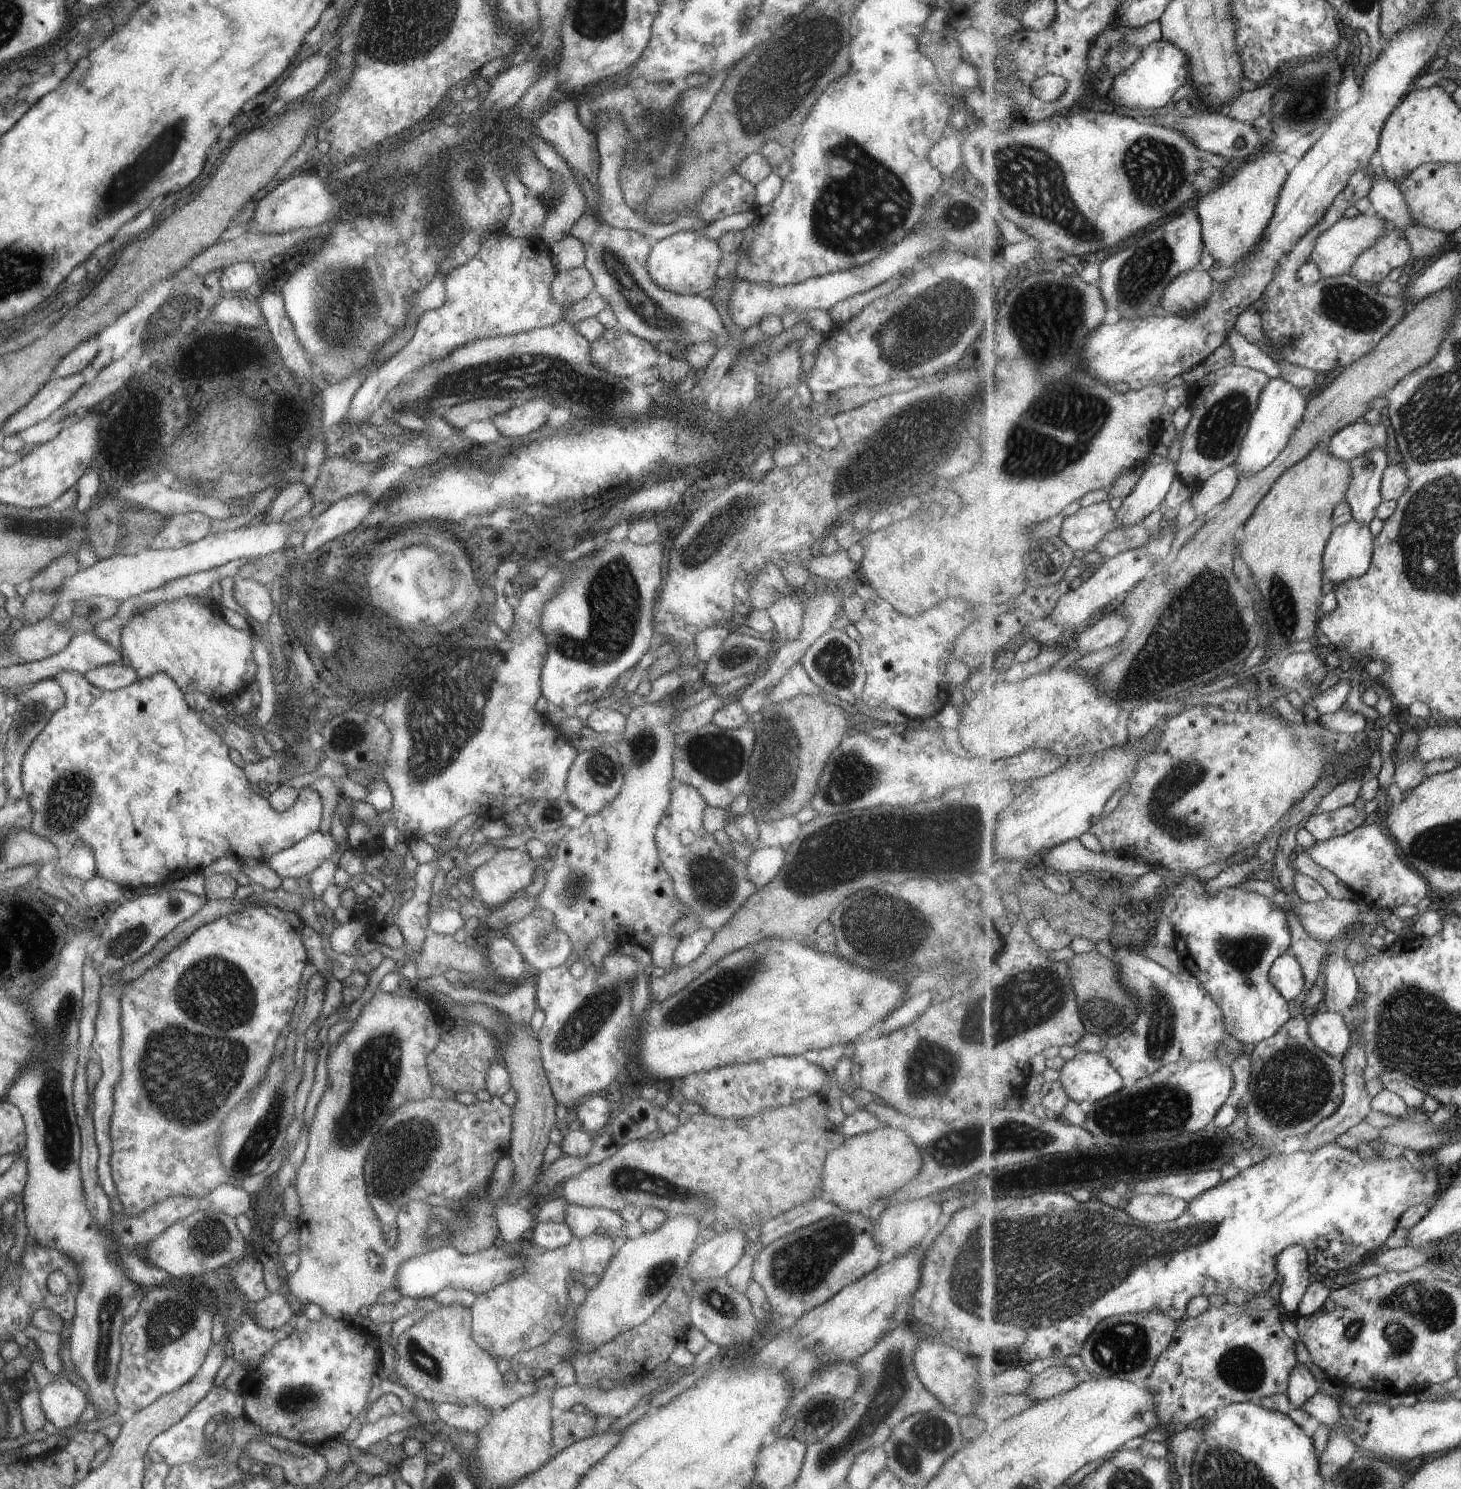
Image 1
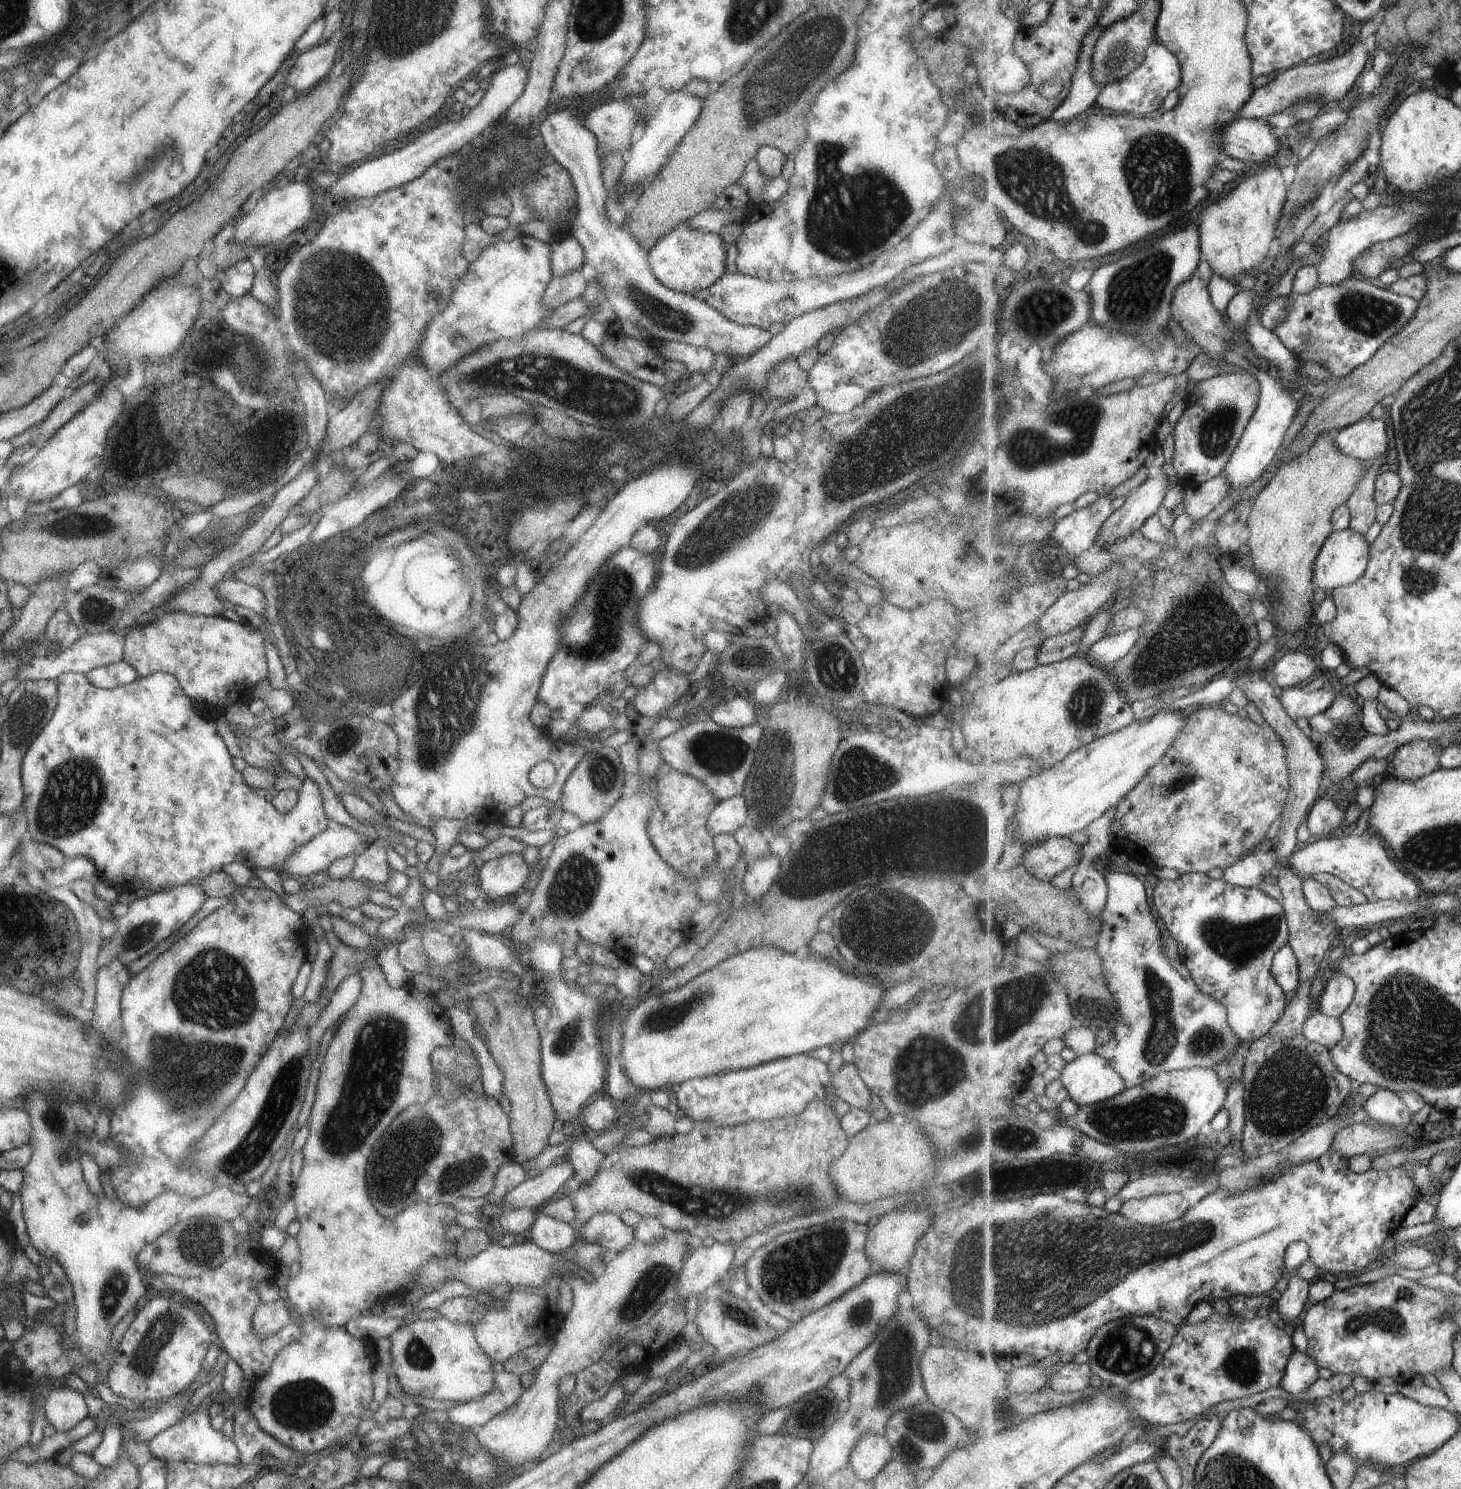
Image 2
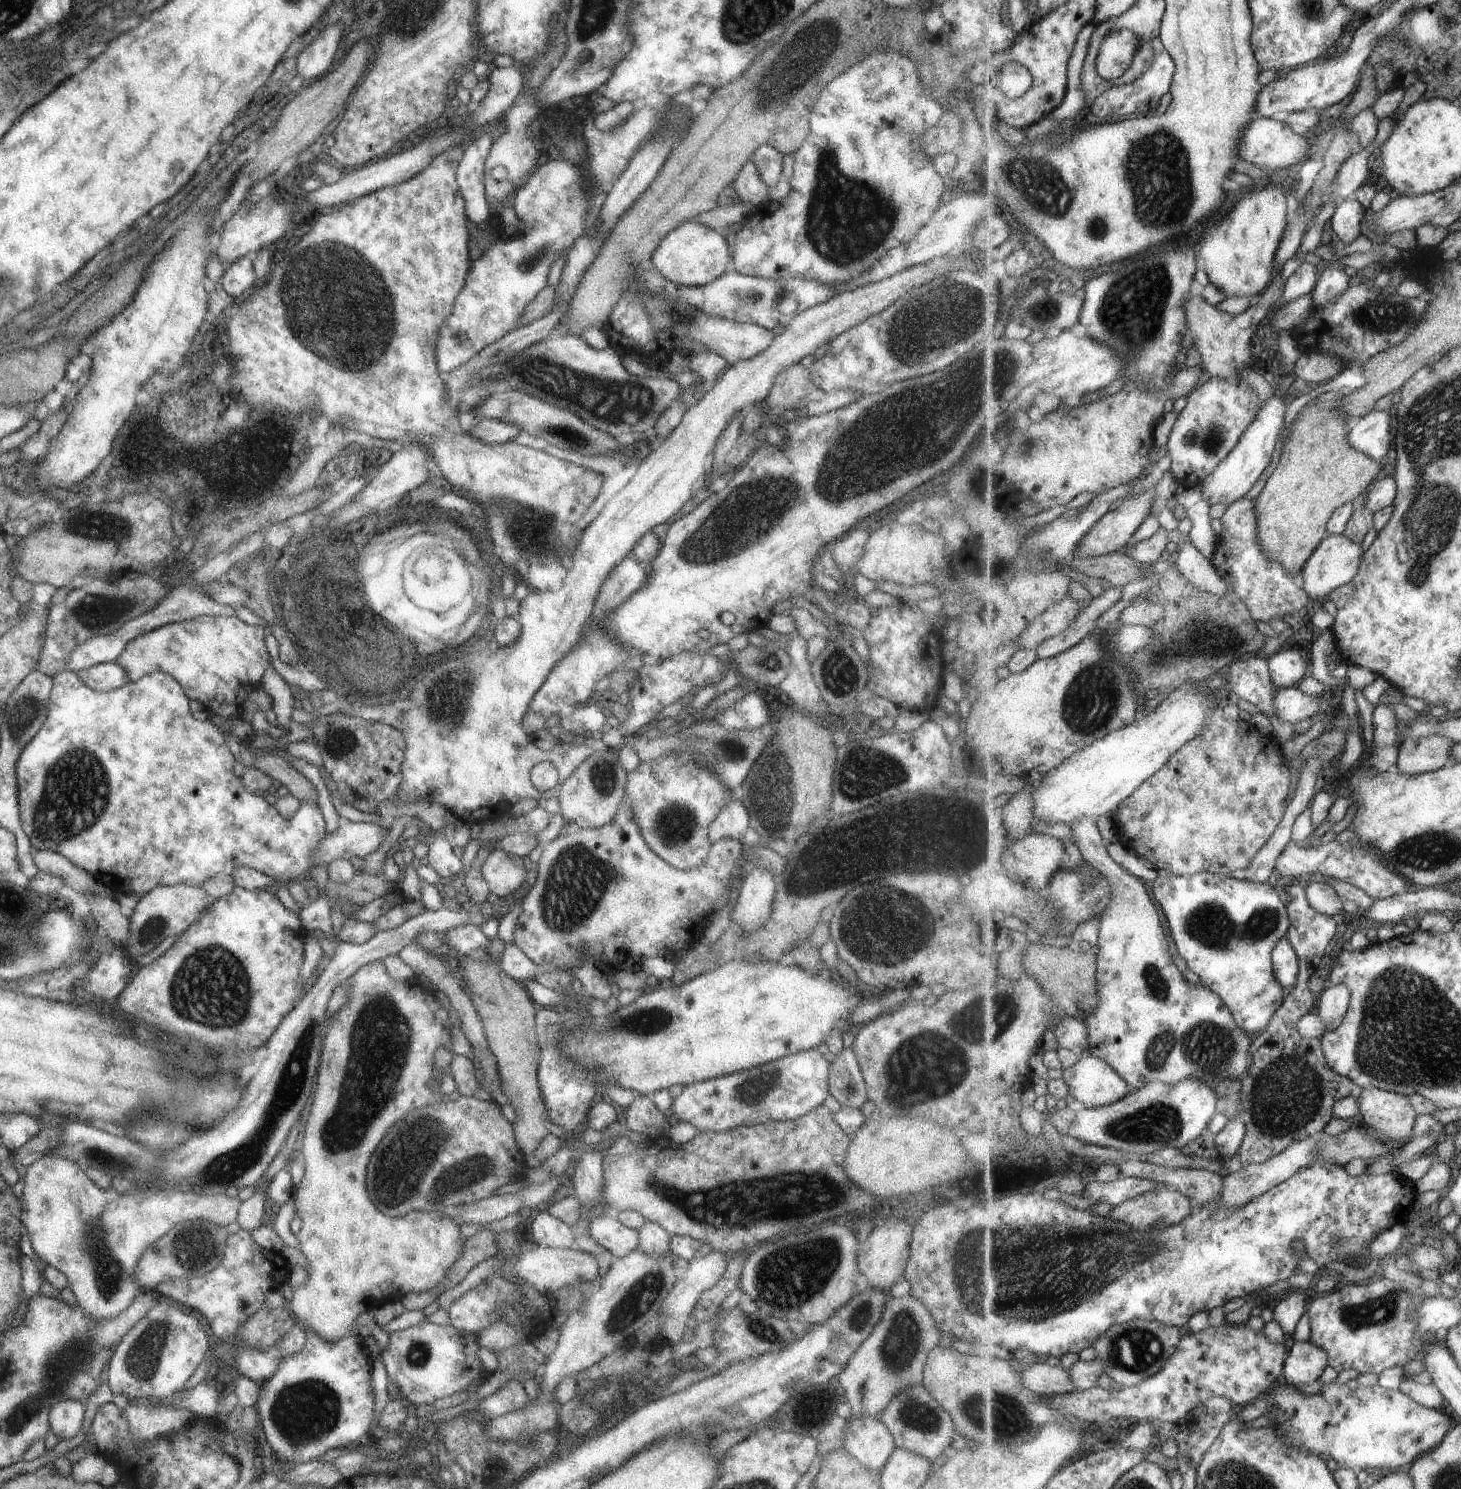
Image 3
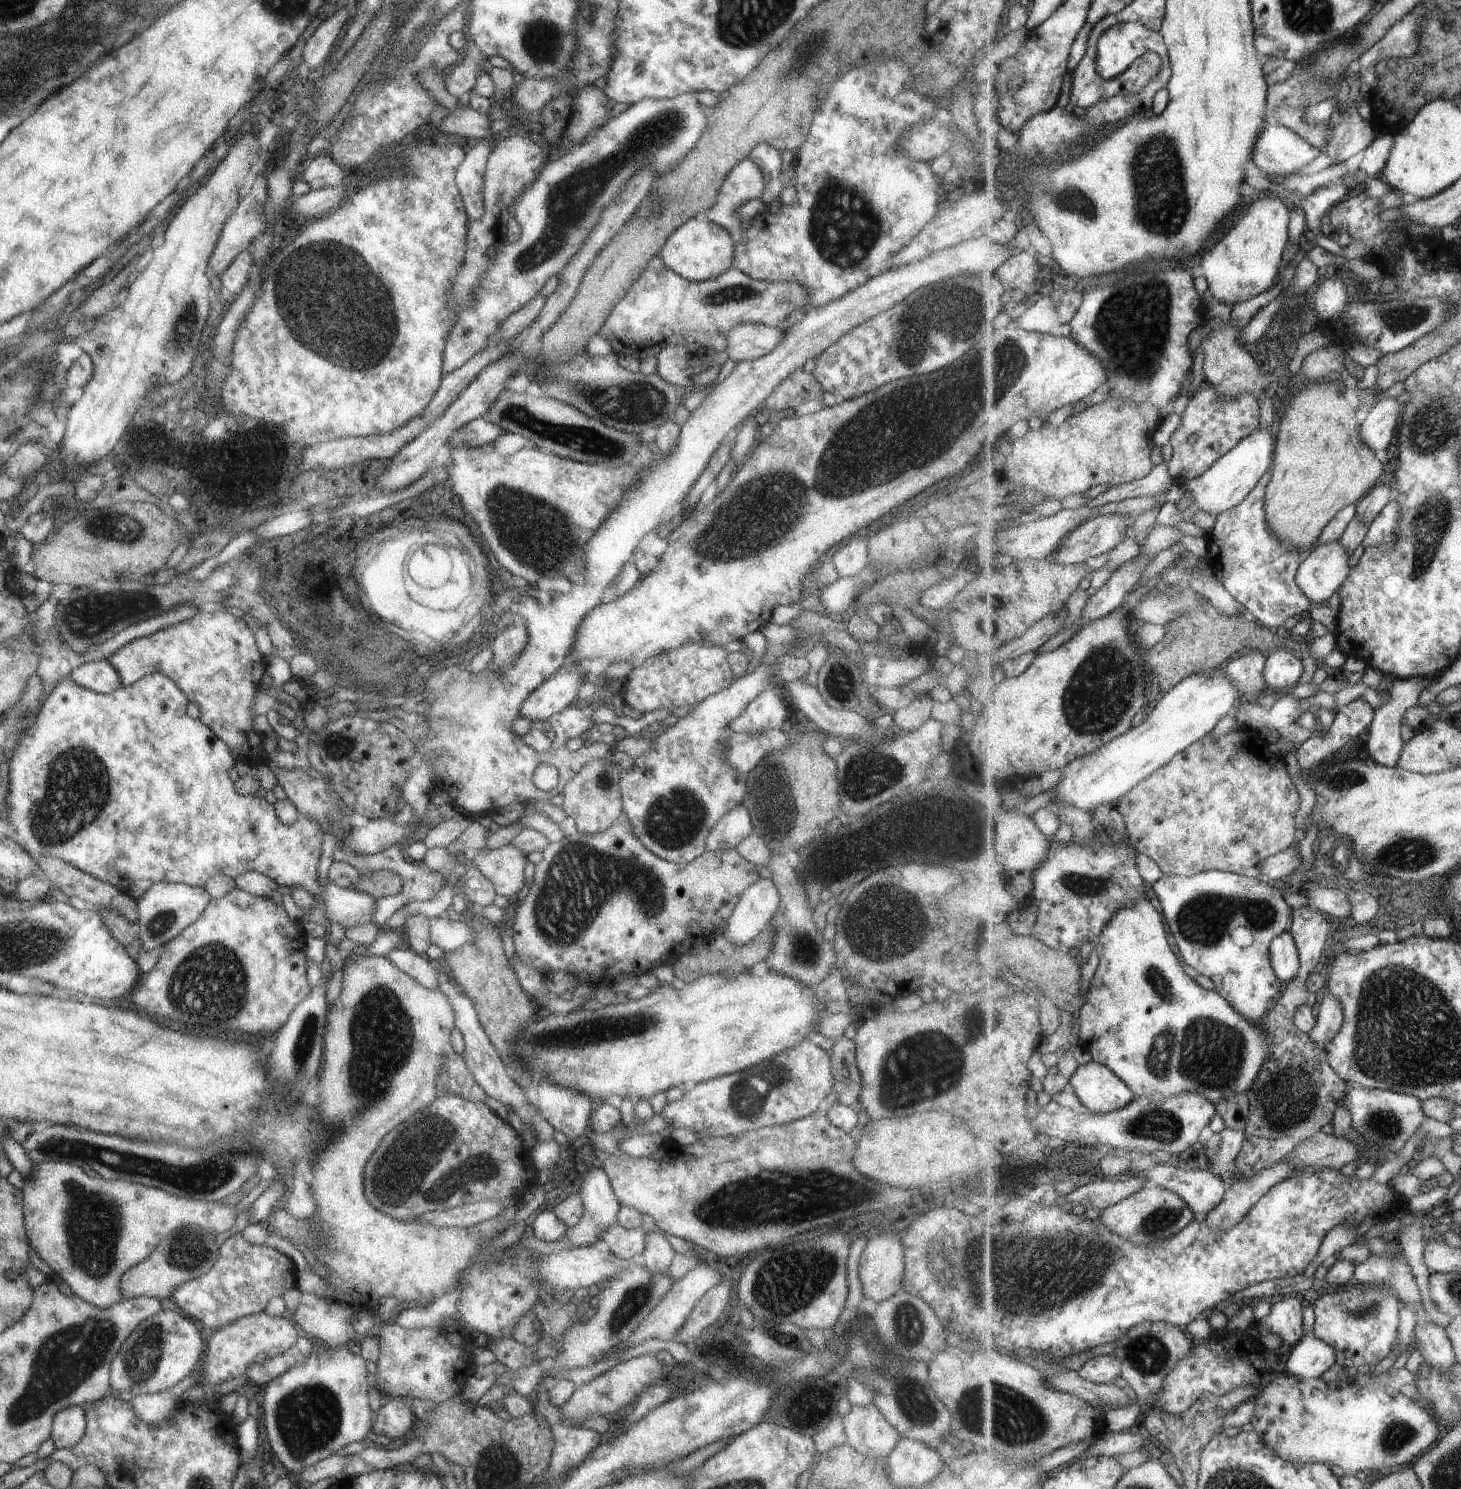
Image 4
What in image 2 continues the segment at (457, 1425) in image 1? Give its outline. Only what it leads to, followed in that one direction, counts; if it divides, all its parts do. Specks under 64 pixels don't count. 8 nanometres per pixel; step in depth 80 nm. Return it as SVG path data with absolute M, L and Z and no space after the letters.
M499 1371L494 1378L492 1391L465 1404L449 1408L446 1424L459 1424L463 1430L475 1430L496 1414L517 1402L524 1388L517 1375Z

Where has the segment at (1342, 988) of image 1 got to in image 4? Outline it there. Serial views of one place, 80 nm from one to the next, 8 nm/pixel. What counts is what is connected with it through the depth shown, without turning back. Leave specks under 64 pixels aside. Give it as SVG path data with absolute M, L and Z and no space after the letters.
M1329 992L1321 1002L1317 1018L1317 1024L1310 1035L1317 1046L1327 1051L1344 1023L1344 1008L1340 999Z

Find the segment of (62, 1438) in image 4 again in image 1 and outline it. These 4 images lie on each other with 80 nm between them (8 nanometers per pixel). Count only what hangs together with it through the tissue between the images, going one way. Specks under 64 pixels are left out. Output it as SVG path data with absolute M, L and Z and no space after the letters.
M62 1376L59 1379L49 1380L38 1390L38 1401L46 1420L52 1424L55 1431L59 1432L77 1425L77 1418L87 1406L87 1398L83 1388L79 1384L69 1383Z

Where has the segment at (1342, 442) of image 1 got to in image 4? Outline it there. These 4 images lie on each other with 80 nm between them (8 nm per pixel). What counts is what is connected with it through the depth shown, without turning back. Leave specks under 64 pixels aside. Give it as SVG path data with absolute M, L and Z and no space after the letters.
M1395 397L1379 399L1374 407L1361 418L1360 433L1364 441L1377 452L1387 448L1393 441L1397 431L1399 417L1402 417L1406 410L1405 404L1399 404Z

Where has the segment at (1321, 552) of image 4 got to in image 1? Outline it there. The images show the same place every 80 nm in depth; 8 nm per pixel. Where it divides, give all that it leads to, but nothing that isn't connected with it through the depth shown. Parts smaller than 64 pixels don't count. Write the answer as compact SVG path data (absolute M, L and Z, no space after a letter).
M1354 520L1345 526L1336 527L1324 550L1324 582L1332 582L1336 587L1350 579L1358 579L1367 574L1372 565L1375 541L1376 538L1373 538L1371 530Z

